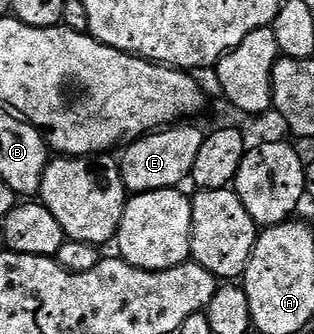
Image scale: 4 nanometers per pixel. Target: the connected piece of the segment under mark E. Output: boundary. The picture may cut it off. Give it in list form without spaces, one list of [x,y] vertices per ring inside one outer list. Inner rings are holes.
[[[173,125],[167,129],[161,129],[155,133],[149,133],[143,139],[135,140],[123,148],[124,159],[119,160],[124,190],[128,193],[141,195],[154,189],[179,188],[180,182],[187,180],[194,169],[194,161],[198,158],[198,151],[204,144],[205,132],[199,131],[196,125]]]

